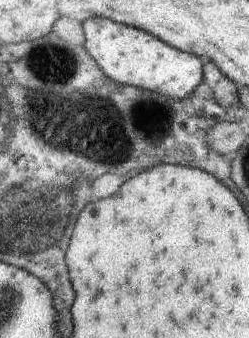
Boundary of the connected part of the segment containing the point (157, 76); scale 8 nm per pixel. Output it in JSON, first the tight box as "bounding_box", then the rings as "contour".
{"bounding_box":[83,18,203,100],"contour":[[[93,18],[83,24],[85,48],[97,61],[105,76],[119,84],[158,92],[173,100],[189,99],[203,78],[203,60],[192,53],[173,48],[144,30],[117,24],[105,18]]]}

